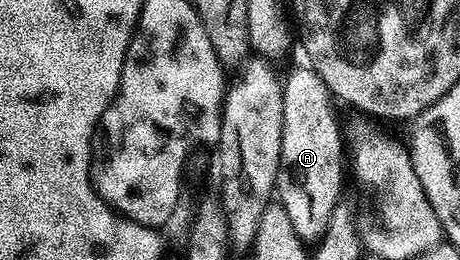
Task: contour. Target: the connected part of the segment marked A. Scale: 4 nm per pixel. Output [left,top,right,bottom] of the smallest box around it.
[275,66,346,244]

